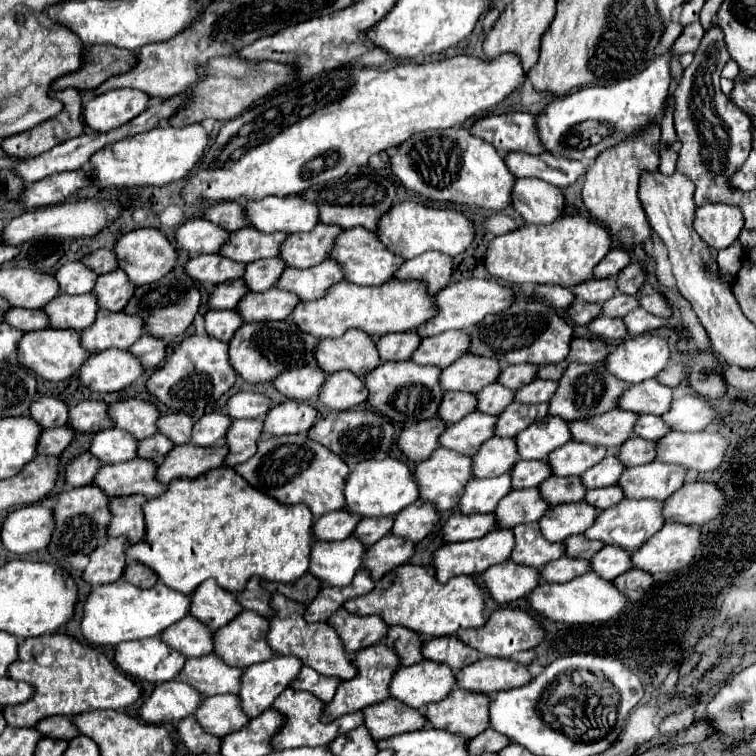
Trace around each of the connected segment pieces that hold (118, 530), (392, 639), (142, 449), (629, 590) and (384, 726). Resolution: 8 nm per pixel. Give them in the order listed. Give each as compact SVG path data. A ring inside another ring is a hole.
M144 494L112 498L112 522L108 526L108 536L128 536L128 544L140 542L140 536L144 536L144 502L148 502Z
M392 626L386 636L386 644L396 648L396 652L402 660L402 666L412 666L412 664L424 660L424 656L422 656L424 638L420 638L418 634L412 634L412 630L404 630L404 626L402 628Z
M154 434L152 438L144 438L140 442L138 456L160 462L160 458L164 458L164 454L168 454L168 450L172 450L172 446L174 446L174 442L170 438L164 438L164 434Z
M634 568L634 570L630 570L628 574L618 576L614 582L616 582L616 586L618 586L632 602L636 602L636 600L640 600L640 598L654 586L654 576L652 576L650 572L644 572L644 570Z
M388 698L380 704L368 706L366 710L362 710L362 714L366 720L366 728L376 740L414 732L426 728L428 724L420 710L412 710L410 706L404 706L404 702L396 702L396 698Z

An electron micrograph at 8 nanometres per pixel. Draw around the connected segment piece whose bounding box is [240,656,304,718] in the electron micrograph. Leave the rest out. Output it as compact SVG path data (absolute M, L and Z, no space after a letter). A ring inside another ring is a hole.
M274 656L266 662L258 662L250 668L244 670L242 674L242 690L240 690L240 698L242 698L242 708L246 710L246 714L250 718L260 716L264 710L268 710L274 702L274 698L278 698L282 694L282 690L286 690L294 678L298 678L298 672L304 664L300 662L300 658L292 658L292 656Z

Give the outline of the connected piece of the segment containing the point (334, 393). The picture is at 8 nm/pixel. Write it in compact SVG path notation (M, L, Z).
M350 370L330 374L320 392L320 400L332 410L346 410L360 406L362 402L366 402L366 398L368 390L364 386L364 378L356 376Z

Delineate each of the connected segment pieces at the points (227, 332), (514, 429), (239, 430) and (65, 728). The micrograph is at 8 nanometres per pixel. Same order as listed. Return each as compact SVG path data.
M208 310L204 320L206 332L222 342L230 342L232 334L244 324L242 316L236 310Z
M514 402L512 406L508 406L508 408L498 416L496 434L498 434L498 436L510 436L510 438L514 438L522 428L526 428L528 424L540 422L542 418L546 418L546 414L548 414L548 404L524 406L524 404Z
M234 420L234 424L228 430L226 442L230 446L228 454L228 466L236 466L248 458L252 458L252 452L256 452L258 440L264 436L264 422L262 420Z
M52 716L52 718L44 718L38 726L36 726L44 736L48 738L64 738L64 740L72 740L76 736L80 736L80 732L76 730L76 726L72 726L68 716Z

